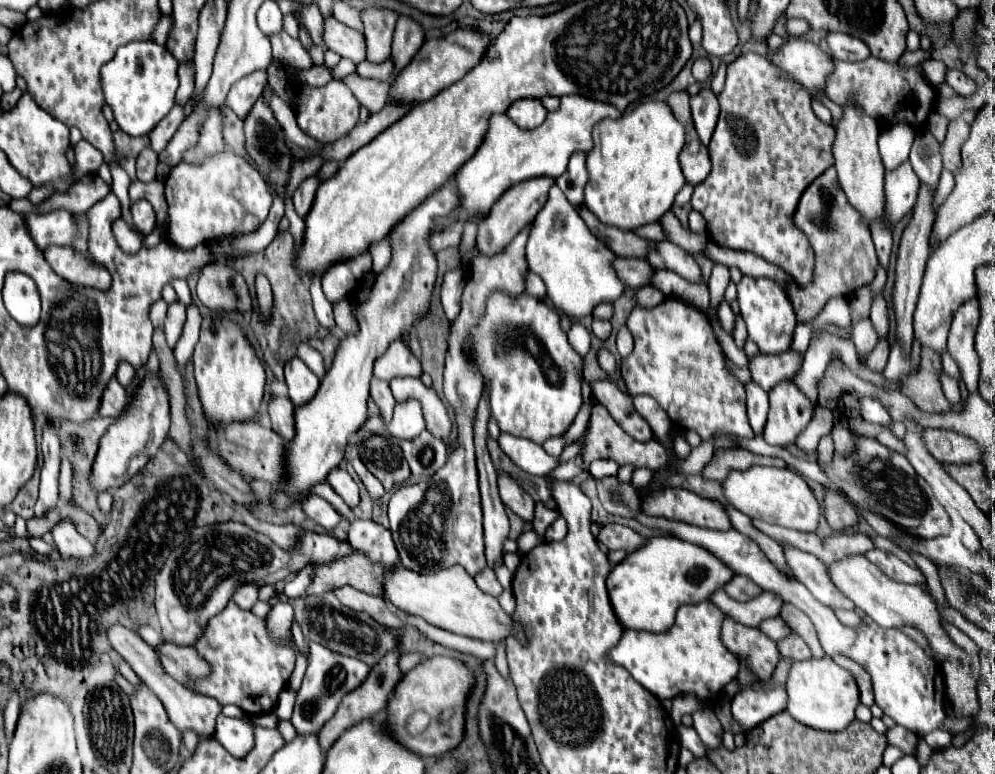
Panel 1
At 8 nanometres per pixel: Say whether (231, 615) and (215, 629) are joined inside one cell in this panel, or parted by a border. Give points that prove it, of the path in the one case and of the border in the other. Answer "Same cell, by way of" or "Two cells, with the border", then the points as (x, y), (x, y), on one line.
Same cell, by way of (217, 622)

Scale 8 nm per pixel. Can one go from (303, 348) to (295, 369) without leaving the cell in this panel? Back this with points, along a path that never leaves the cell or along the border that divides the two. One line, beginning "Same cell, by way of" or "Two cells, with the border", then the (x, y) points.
Two cells, with the border (295, 355), (303, 360), (308, 368), (313, 370), (317, 378), (321, 380)

